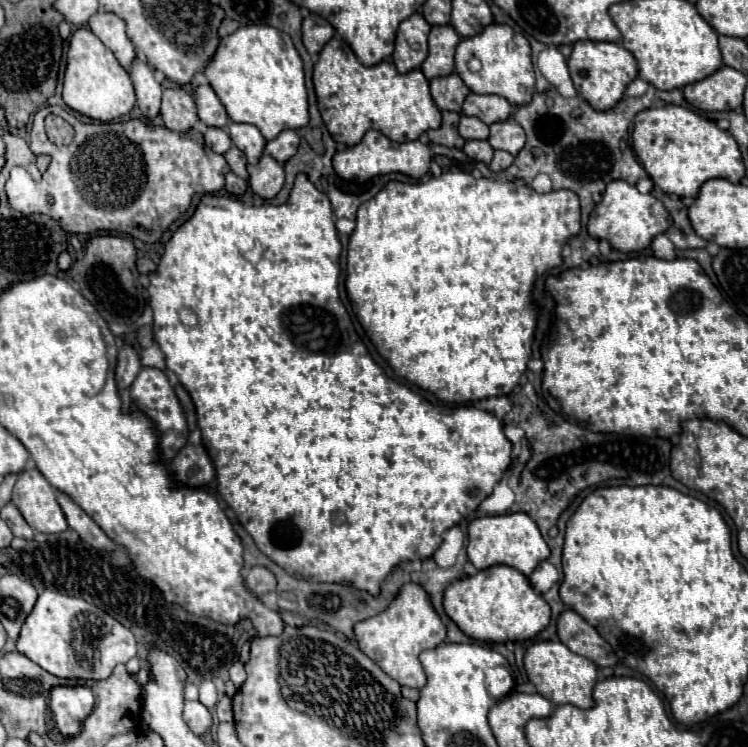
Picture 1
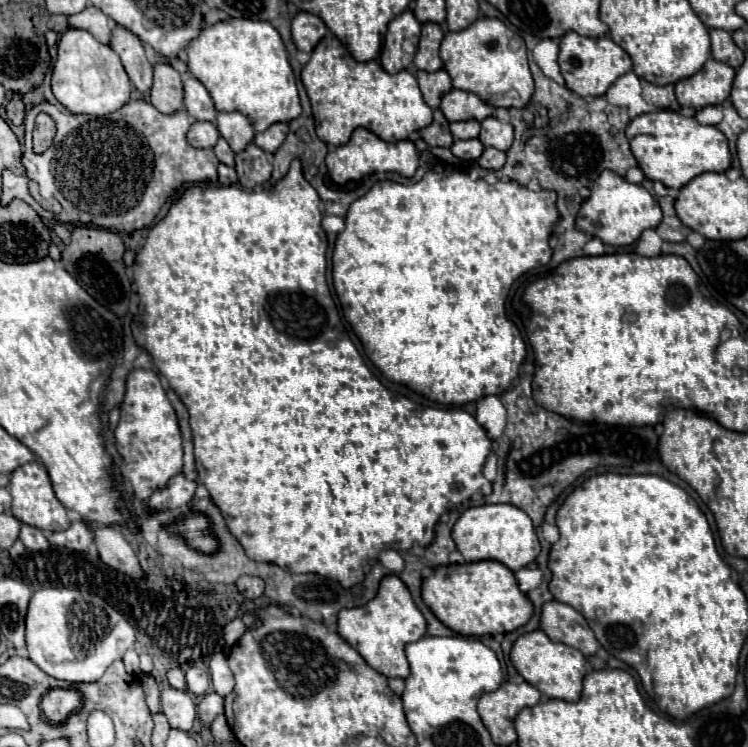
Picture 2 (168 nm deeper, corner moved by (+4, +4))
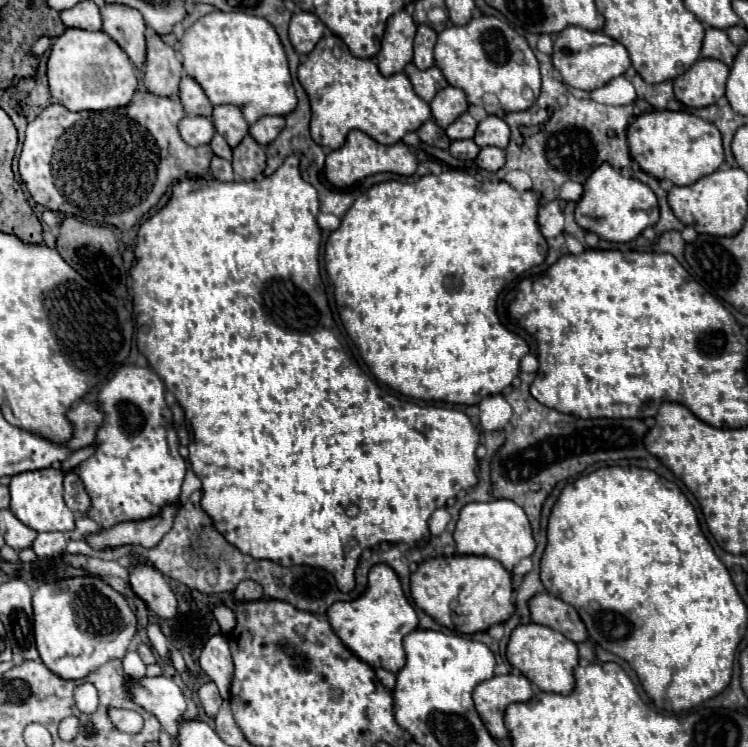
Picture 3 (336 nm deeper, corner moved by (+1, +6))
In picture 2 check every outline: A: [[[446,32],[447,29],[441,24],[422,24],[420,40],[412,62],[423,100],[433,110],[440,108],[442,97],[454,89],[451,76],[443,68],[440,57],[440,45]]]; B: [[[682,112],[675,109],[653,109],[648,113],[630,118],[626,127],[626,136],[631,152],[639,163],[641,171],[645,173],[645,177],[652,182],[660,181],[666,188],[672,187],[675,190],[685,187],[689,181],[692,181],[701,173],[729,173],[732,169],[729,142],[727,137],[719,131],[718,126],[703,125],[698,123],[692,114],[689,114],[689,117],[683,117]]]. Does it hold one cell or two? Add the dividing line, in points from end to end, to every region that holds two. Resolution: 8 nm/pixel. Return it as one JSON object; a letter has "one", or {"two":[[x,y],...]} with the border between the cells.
{"A":{"two":[[442,68],[432,72],[422,69],[415,71]]},"B":"one"}

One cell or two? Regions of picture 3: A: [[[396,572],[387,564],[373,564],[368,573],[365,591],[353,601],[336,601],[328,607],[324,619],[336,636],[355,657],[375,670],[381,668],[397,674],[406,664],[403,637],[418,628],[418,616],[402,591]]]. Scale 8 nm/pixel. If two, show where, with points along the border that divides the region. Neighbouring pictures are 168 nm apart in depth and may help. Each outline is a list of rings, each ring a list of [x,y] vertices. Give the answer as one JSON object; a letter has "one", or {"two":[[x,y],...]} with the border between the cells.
{"A":"one"}

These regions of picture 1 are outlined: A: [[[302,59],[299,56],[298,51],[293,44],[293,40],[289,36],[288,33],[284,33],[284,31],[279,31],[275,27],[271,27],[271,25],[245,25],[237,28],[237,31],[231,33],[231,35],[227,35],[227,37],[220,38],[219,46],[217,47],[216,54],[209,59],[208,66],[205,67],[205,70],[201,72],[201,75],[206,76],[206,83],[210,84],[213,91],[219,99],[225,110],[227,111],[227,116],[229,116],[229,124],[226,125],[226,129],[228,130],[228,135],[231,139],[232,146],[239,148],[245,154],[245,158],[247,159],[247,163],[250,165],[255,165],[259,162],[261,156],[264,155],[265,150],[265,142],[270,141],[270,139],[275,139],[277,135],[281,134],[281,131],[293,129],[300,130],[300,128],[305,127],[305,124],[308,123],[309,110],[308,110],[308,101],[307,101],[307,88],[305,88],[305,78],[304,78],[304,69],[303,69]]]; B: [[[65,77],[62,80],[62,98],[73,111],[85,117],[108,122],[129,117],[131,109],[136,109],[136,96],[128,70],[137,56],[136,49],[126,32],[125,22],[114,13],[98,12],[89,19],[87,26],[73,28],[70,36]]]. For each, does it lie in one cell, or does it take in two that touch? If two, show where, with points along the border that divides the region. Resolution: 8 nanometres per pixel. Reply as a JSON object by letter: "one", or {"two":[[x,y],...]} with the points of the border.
{"A":{"two":[[230,122],[249,122],[266,140]]},"B":{"two":[[87,26],[109,49],[127,70]]}}

